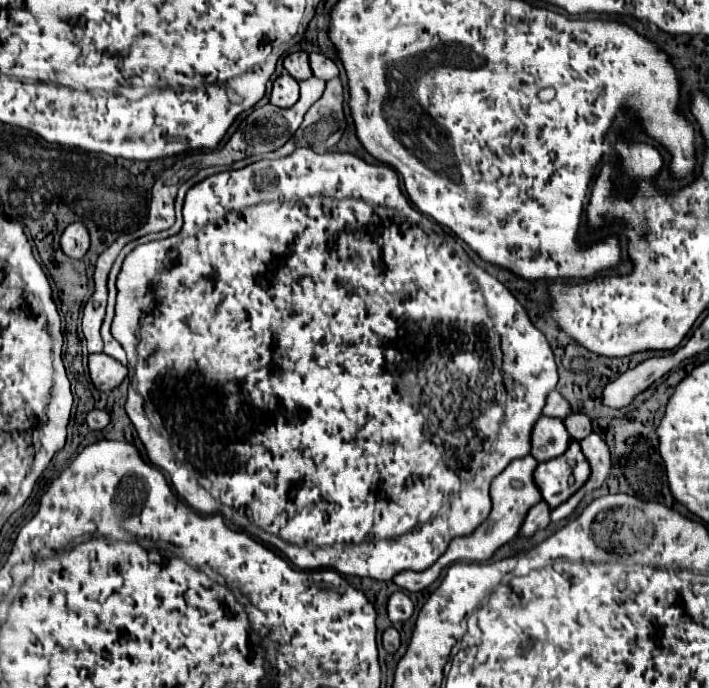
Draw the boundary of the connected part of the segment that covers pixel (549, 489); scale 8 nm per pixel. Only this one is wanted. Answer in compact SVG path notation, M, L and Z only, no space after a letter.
M576 440L570 442L568 450L562 456L538 464L534 470L534 480L550 508L566 502L578 488L584 486L588 476L590 464Z

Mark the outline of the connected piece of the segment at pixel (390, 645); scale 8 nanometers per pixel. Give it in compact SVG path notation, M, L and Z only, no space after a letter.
M396 628L384 630L384 634L382 634L382 644L384 644L384 648L386 648L390 654L394 654L394 652L400 648L400 634L398 634L398 630L396 630Z

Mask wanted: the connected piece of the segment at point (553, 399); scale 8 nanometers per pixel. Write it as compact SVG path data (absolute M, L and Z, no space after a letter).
M554 390L546 398L546 406L544 406L544 412L542 414L556 416L556 418L566 418L570 414L570 404L568 404L568 400L560 392Z

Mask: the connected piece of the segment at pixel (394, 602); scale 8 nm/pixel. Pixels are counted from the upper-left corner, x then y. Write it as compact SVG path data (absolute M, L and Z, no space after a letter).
M394 592L388 600L388 616L392 622L404 622L412 616L414 604L404 592Z

